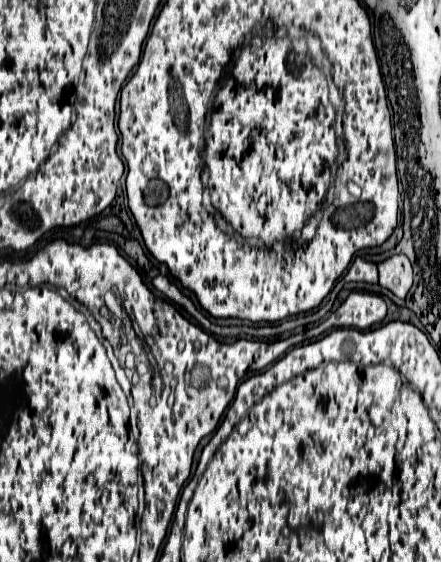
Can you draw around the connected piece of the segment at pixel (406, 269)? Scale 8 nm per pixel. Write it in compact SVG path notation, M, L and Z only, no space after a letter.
M395 254L379 264L379 284L397 298L405 298L413 285L413 266L405 254Z

